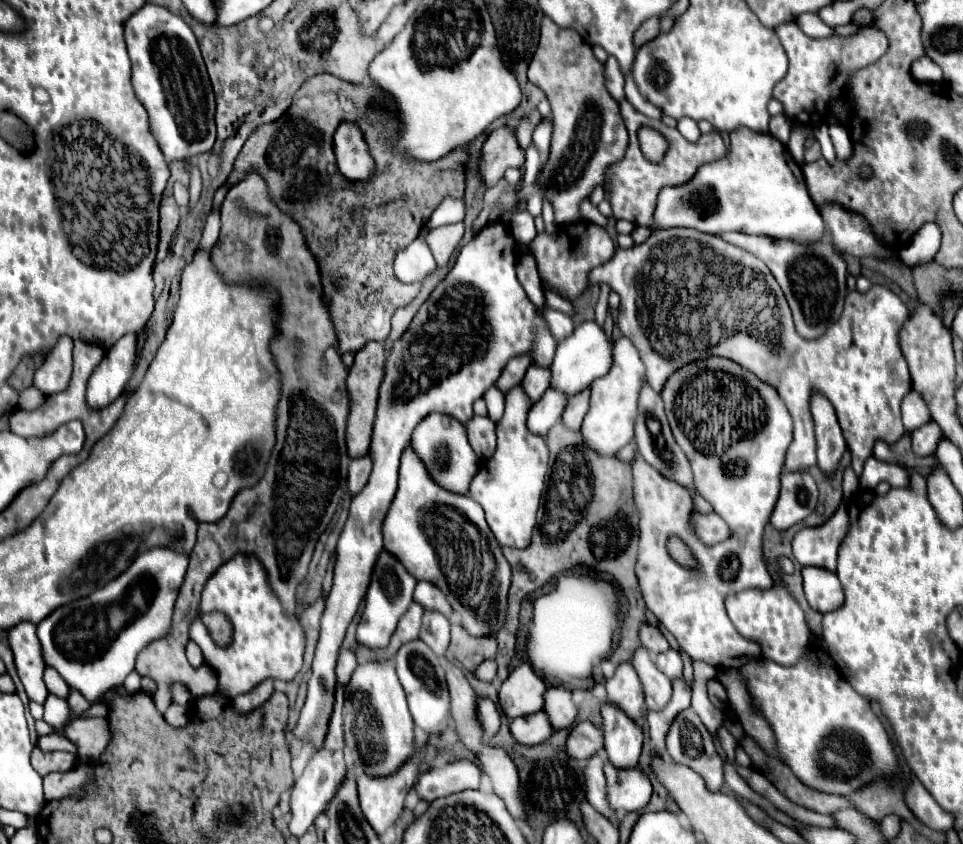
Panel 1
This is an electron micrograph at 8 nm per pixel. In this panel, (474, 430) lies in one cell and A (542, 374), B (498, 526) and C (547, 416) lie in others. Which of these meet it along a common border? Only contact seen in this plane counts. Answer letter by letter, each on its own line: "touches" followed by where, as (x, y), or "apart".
A: apart
B: touches (495, 446)
C: apart

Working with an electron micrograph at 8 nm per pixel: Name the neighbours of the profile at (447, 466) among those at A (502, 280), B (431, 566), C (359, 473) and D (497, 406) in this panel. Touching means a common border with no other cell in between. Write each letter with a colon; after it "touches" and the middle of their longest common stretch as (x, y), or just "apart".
A: touches (432, 413)
B: touches (432, 477)
C: apart
D: apart

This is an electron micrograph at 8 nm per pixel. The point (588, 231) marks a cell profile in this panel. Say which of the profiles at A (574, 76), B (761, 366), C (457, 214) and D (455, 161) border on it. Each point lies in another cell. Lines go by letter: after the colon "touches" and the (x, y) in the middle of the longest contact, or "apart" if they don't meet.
A: touches (571, 223)
B: touches (600, 265)
C: apart
D: apart

